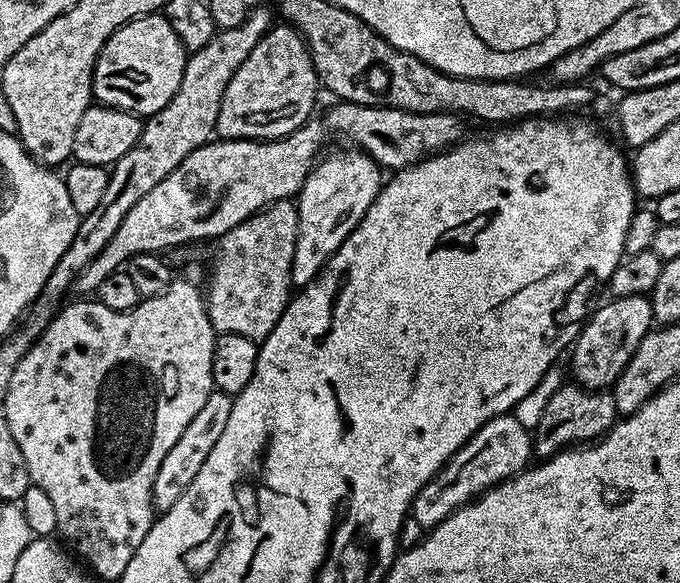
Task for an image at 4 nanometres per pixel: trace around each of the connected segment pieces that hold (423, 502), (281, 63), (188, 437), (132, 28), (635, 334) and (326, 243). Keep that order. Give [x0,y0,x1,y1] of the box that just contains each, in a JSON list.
[[410,414,534,530],[216,23,318,140],[152,390,233,513],[92,14,188,118],[571,295,653,390],[292,147,380,285]]

